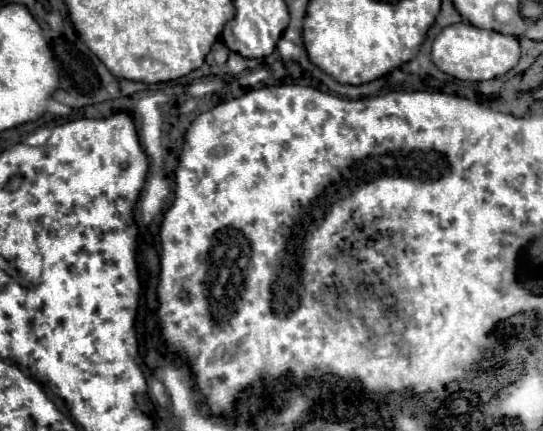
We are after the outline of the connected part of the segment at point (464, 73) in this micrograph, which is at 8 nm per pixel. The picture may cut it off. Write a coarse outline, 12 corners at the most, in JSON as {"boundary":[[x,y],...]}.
{"boundary":[[470,22],[446,26],[432,62],[482,82],[520,60],[516,36]]}

